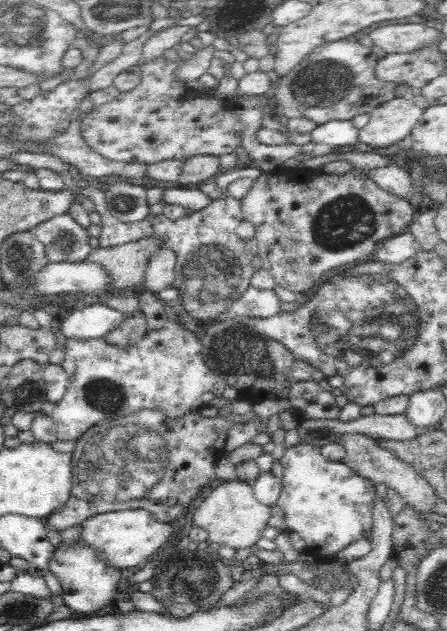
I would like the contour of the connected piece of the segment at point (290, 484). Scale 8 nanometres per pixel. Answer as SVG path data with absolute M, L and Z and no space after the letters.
M306 443L287 448L280 459L283 467L282 489L277 505L284 511L285 524L288 532L296 532L306 542L304 553L315 559L336 555L346 549L350 543L363 537L371 539L373 525L373 505L376 488L371 481L356 475L342 461L330 462L321 455L321 449Z

